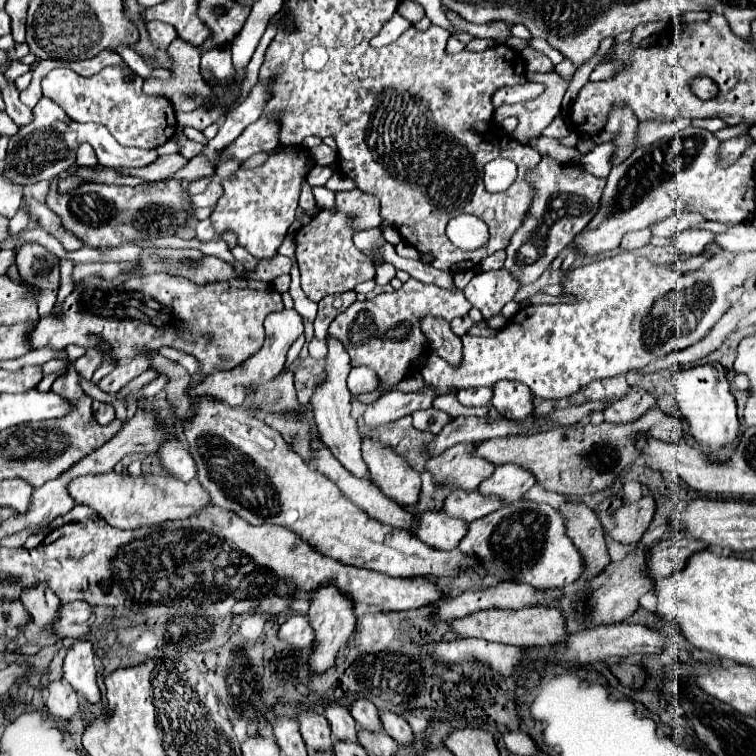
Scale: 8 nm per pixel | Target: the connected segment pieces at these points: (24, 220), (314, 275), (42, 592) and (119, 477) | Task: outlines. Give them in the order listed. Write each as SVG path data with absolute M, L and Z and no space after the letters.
M25 206L20 207L16 215L9 221L9 234L16 235L26 229L30 223L30 216L25 210Z
M355 189L349 191L349 197L335 199L337 199L335 213L323 209L321 213L313 215L311 223L301 227L301 231L295 237L297 261L301 269L301 287L305 295L315 303L319 303L327 295L351 291L357 283L375 277L375 263L353 245L351 237L355 229L371 229L381 225L377 197Z
M33 585L31 589L25 589L25 593L21 593L21 603L25 605L31 621L41 629L49 629L59 617L57 609L61 601L47 585Z
M103 473L103 475L85 475L75 477L69 483L69 495L77 505L87 505L95 513L99 513L109 525L119 529L137 529L145 525L159 525L165 521L179 521L195 517L203 507L211 505L209 493L201 487L201 483L195 481L177 481L169 475L153 475L153 473L141 473L137 477L131 477L125 473Z

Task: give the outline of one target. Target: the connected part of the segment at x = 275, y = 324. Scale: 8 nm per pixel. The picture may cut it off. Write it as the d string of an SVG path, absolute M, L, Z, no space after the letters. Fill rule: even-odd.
M281 311L281 313L271 313L265 319L265 343L263 347L249 357L245 363L241 363L235 369L229 371L217 371L213 375L209 375L203 383L199 383L197 387L189 389L189 399L197 399L197 397L213 397L217 401L225 401L227 405L239 407L245 403L245 397L249 395L249 389L257 387L257 385L265 385L269 383L273 377L277 377L283 369L285 363L285 355L289 351L289 347L293 345L293 341L303 333L303 323L301 323L301 315L297 311Z

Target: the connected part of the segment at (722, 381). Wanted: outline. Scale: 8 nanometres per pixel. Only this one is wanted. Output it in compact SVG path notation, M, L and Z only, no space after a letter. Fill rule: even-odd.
M699 365L691 369L683 369L673 375L671 385L677 393L677 403L683 417L689 421L691 435L697 439L701 447L715 453L725 445L735 443L739 433L739 419L737 419L737 403L729 391L729 381L721 365Z

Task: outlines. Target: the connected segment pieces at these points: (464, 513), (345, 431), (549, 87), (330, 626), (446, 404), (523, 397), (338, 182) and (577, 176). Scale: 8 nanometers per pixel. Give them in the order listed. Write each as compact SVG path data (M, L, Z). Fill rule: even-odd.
M455 489L447 499L445 499L445 507L443 511L449 517L457 517L463 519L467 523L487 517L489 513L501 509L505 505L505 501L501 501L499 497L493 495L481 495L479 491L463 491L463 489Z
M327 337L329 353L327 353L327 379L315 389L311 397L311 409L317 423L317 429L321 433L323 443L329 447L329 451L335 455L335 459L355 477L369 477L369 469L361 457L361 441L357 441L357 421L351 417L351 393L347 389L347 375L351 371L349 355L345 347L335 341L333 337Z
M545 73L545 75L529 75L529 79L539 79L541 85L545 85L545 93L541 97L535 97L525 103L517 105L503 105L495 109L495 121L501 123L509 115L515 115L519 119L519 127L515 129L513 137L521 143L527 143L531 135L541 133L561 111L561 99L567 89L567 81L559 77L557 73Z
M319 589L311 601L309 621L311 621L311 627L315 629L315 649L309 657L309 665L315 673L323 673L325 669L333 667L339 647L345 645L347 637L353 635L355 631L357 617L353 613L353 601L349 601L349 597L341 597L337 589Z
M447 395L447 397L437 397L433 407L449 413L451 417L461 417L461 415L475 415L475 417L485 417L489 413L491 407L463 407L455 395Z
M497 381L497 385L493 385L493 397L491 397L491 405L509 419L525 419L527 415L533 413L533 395L529 393L529 389L525 389L525 385L517 383L517 381Z
M343 177L343 179L335 179L335 181L327 181L325 183L325 187L329 189L329 191L333 191L333 193L341 193L341 191L349 191L349 189L355 189L355 181L351 181L351 179L347 179L347 177Z
M541 157L541 163L527 173L527 181L535 187L535 197L531 201L529 213L517 229L517 233L511 237L511 243L507 245L505 253L505 269L509 269L521 285L533 283L539 279L539 275L551 265L551 261L567 247L571 241L589 225L589 221L595 217L599 203L601 203L601 193L605 187L605 179L597 179L591 173L587 173L581 165L567 165L557 163L551 157ZM521 247L533 247L537 255L521 255Z

